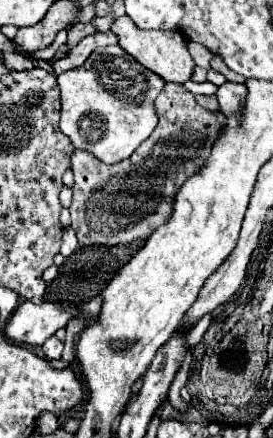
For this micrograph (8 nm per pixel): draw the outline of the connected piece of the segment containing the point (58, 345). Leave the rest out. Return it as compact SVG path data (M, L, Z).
M50 336L44 344L42 344L42 350L44 350L44 356L48 360L58 360L62 356L62 350L64 350L64 342L58 340L56 336Z

